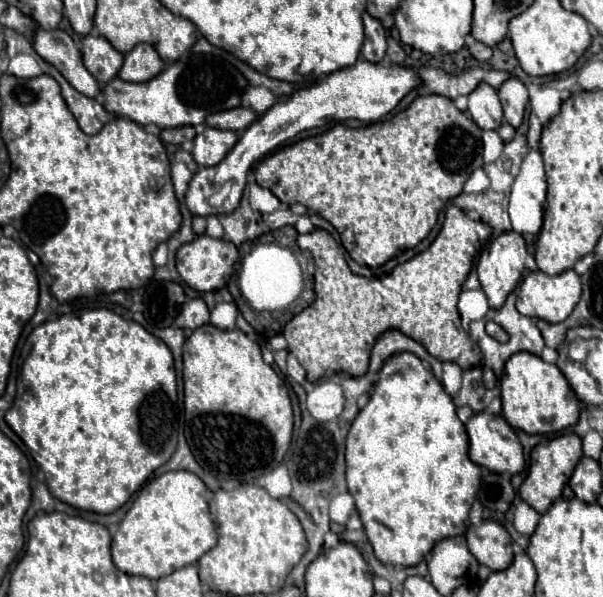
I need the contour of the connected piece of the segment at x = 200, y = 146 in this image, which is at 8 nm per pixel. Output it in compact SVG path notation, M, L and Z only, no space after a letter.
M205 126L193 140L193 158L199 166L215 166L235 146L237 134Z

